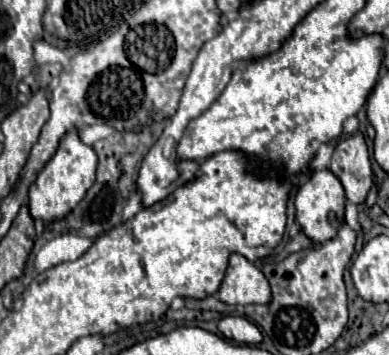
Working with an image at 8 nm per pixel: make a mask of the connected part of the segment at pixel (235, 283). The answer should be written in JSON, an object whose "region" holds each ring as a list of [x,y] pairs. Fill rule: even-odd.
{"region":[[[238,253],[230,255],[230,265],[220,285],[218,297],[222,303],[230,305],[266,305],[272,299],[270,283],[266,281],[264,273]]]}

